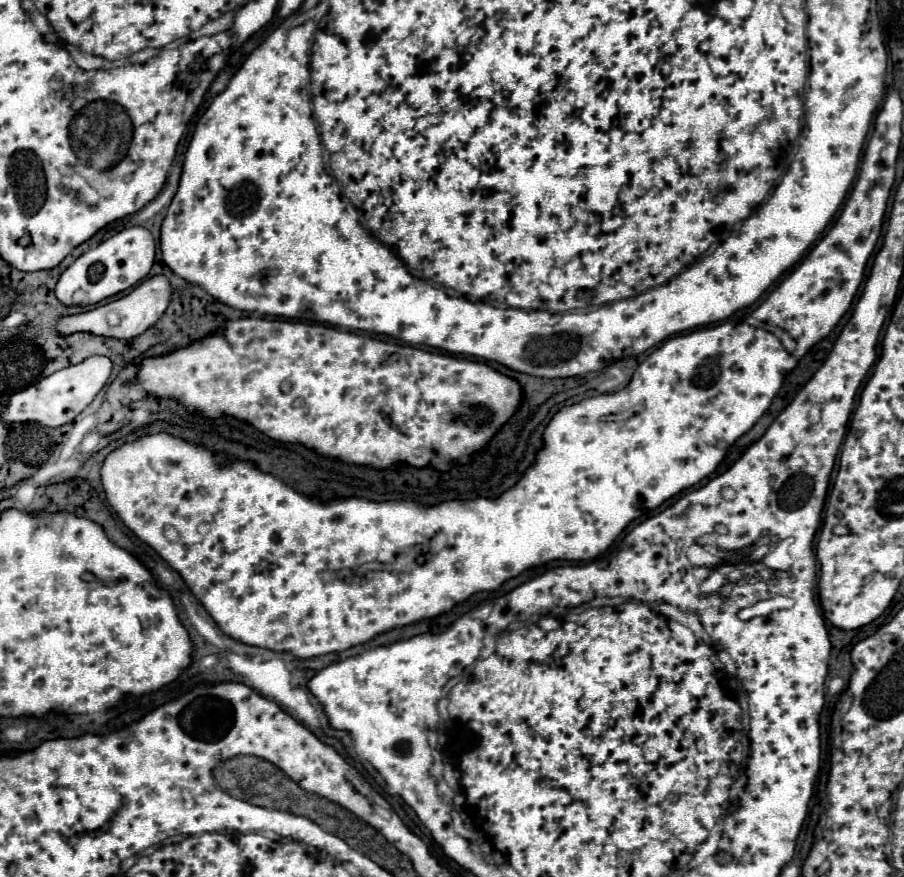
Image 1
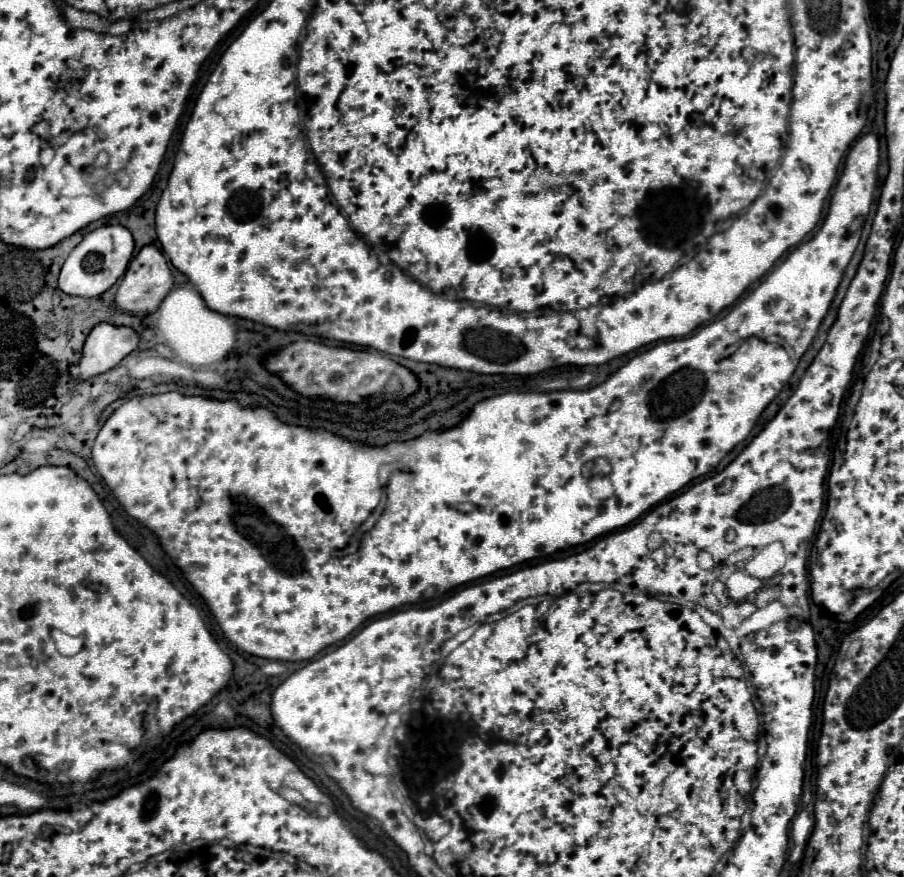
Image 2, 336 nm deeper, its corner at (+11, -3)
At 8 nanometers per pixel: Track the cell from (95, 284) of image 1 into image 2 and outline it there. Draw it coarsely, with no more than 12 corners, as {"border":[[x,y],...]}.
{"border":[[101,226],[67,256],[59,288],[95,298],[125,274],[133,236]]}

